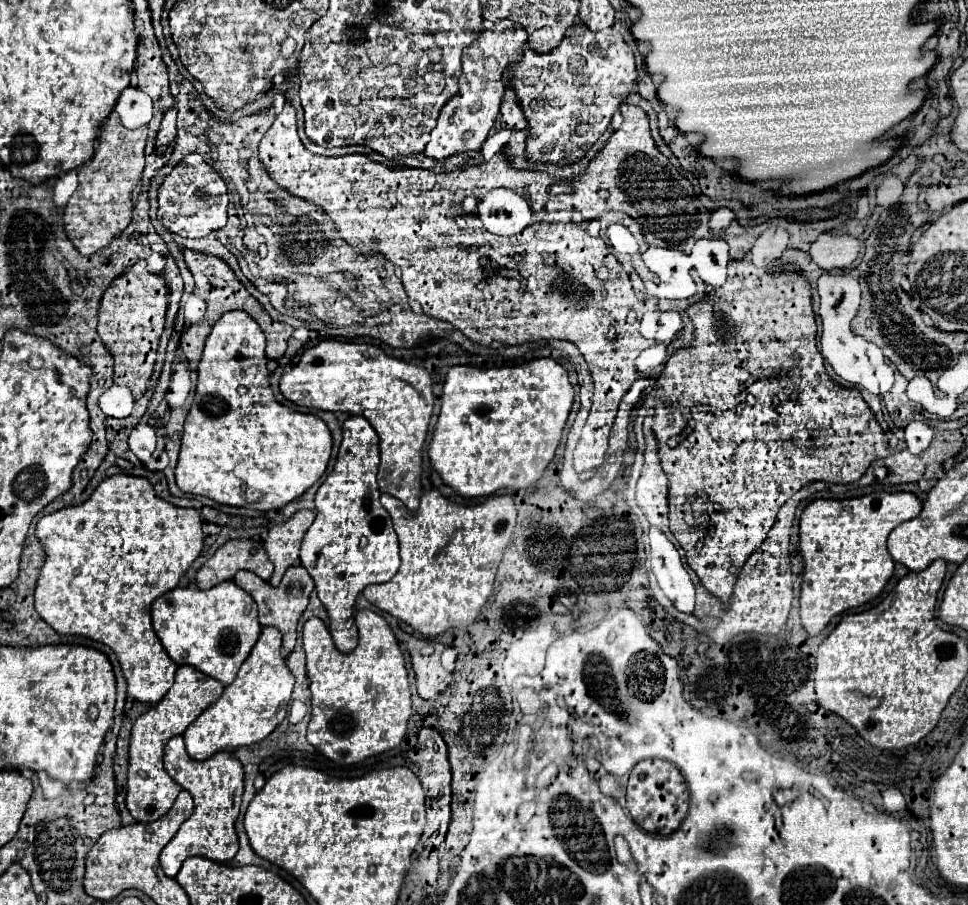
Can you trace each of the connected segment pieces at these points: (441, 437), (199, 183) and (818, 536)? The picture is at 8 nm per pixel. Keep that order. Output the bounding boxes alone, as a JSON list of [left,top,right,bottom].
[[428,359,574,497],[158,153,228,237],[800,491,922,635]]

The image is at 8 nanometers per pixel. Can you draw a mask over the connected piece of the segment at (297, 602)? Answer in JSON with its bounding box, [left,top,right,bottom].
[234,565,314,653]

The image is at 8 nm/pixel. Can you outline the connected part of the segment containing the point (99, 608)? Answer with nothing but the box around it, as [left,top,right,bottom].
[36,473,204,703]

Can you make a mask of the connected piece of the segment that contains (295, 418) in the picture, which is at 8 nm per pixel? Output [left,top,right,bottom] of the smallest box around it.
[176,311,332,511]

